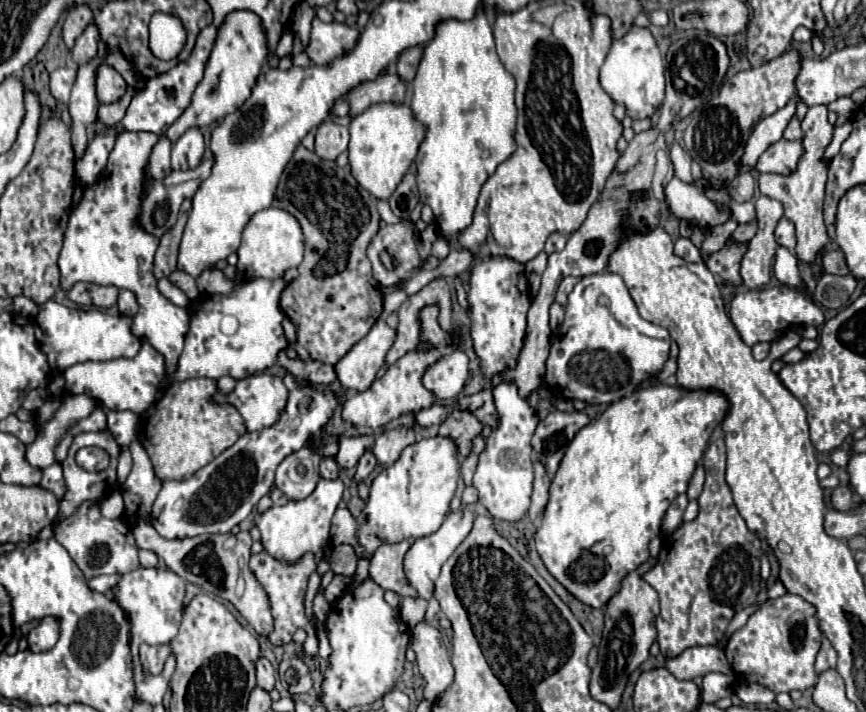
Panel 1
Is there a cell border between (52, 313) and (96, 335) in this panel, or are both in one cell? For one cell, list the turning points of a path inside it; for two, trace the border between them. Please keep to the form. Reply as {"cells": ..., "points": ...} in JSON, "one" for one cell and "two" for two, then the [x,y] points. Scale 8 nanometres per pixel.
{"cells":"one","points":[[56,335]]}

